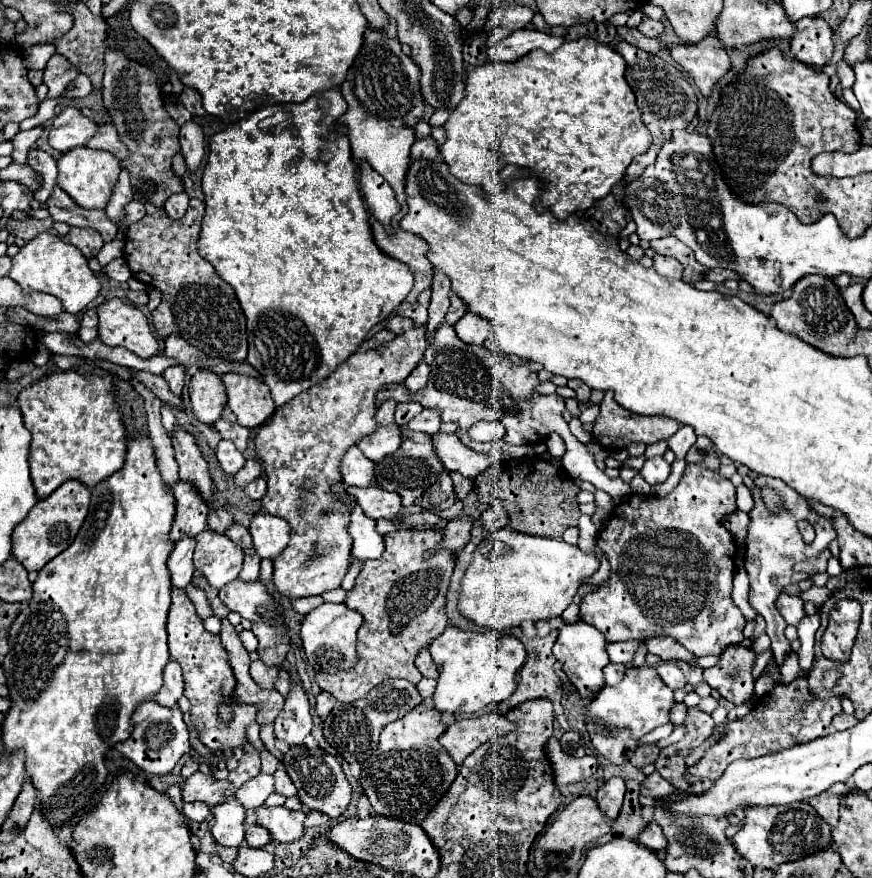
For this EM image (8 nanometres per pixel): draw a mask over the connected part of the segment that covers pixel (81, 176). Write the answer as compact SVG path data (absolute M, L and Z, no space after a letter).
M76 147L66 151L58 161L58 185L82 207L86 209L104 209L112 189L116 185L116 177L120 173L120 161L106 151L96 151L90 147Z

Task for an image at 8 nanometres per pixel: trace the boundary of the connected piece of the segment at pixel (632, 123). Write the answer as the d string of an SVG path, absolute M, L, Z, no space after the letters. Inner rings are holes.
M582 37L582 39L576 39L576 41L566 41L554 53L544 53L542 49L536 49L536 51L524 55L522 59L518 59L516 63L486 63L486 65L480 65L468 75L466 95L464 95L462 103L450 113L448 121L444 123L446 143L440 147L440 155L442 155L444 163L450 167L450 173L454 177L458 177L460 181L464 181L468 185L484 187L486 193L498 193L500 189L504 189L504 185L490 185L490 177L498 177L506 165L516 165L516 167L530 169L536 175L536 179L540 179L540 183L542 183L542 193L534 203L538 213L540 211L550 211L558 219L566 219L570 213L582 213L588 207L592 207L592 203L596 199L606 197L610 193L610 189L618 181L624 179L624 173L626 173L628 165L632 163L632 159L636 155L646 153L648 147L652 145L652 135L648 133L646 125L640 121L640 109L636 105L632 89L628 87L628 83L624 79L624 71L626 71L624 57L618 51L614 51L612 47L608 47L604 43L598 43L590 37Z

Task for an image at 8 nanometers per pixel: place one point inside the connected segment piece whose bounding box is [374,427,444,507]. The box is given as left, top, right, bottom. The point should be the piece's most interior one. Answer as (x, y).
(409, 471)

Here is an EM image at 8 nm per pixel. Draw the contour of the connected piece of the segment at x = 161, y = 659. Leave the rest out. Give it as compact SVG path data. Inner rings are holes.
M144 433L144 435L130 439L124 467L118 473L100 481L96 487L92 487L90 509L88 509L88 515L86 515L74 543L66 551L62 551L58 557L54 557L48 565L44 565L44 569L38 573L38 579L32 585L34 597L22 605L20 615L14 619L14 623L10 627L10 635L8 635L10 651L2 663L4 675L8 677L8 689L10 689L10 701L12 701L12 709L8 711L8 715L4 719L4 745L8 751L20 749L20 747L24 749L26 773L32 779L32 783L36 785L38 805L42 807L42 811L46 813L46 817L52 825L60 825L60 823L68 821L72 815L76 815L78 811L84 811L92 803L92 799L96 797L96 793L100 791L100 787L104 785L106 775L108 775L108 771L104 767L104 753L110 747L114 747L116 743L126 741L130 737L130 731L132 731L130 713L136 709L136 705L140 701L152 699L162 687L162 671L170 661L168 643L166 643L166 615L170 609L172 581L170 581L166 561L174 549L174 543L170 541L170 527L172 527L174 515L176 515L176 499L158 471L156 453L154 453L150 437Z

